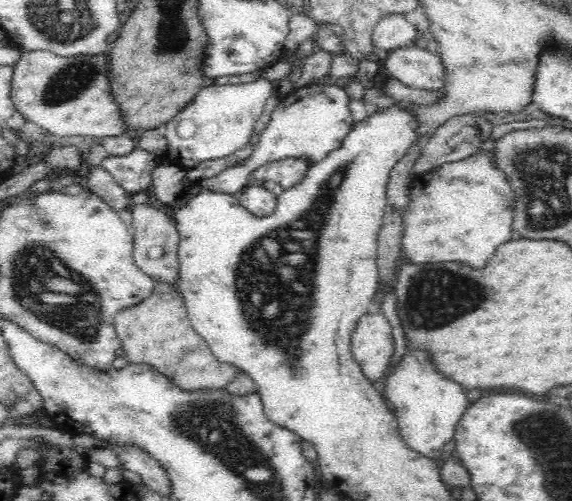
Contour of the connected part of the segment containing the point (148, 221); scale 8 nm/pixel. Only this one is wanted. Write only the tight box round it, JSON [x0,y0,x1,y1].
[128,202,180,284]

